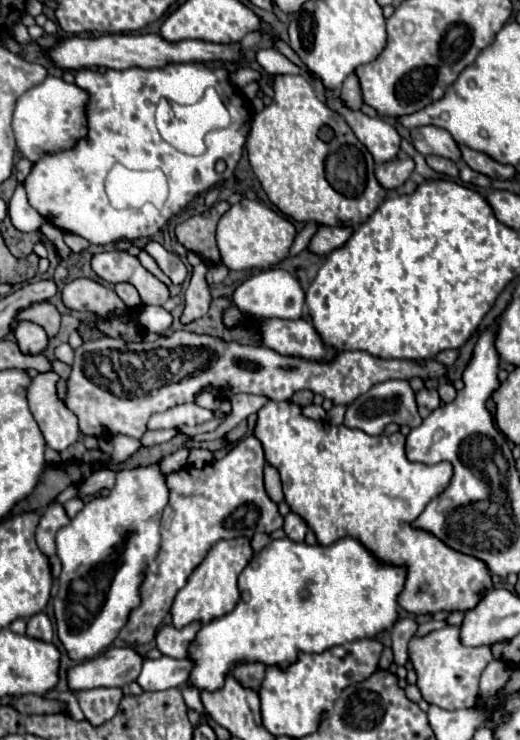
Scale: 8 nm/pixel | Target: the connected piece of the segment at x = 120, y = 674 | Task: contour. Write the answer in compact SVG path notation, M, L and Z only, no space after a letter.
M108 648L100 656L76 664L66 672L70 692L82 692L90 688L112 688L134 682L140 674L142 658L130 648Z

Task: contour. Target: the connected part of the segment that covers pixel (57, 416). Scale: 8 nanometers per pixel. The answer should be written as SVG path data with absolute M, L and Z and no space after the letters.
M44 372L32 378L28 388L28 402L46 444L56 452L62 452L78 440L80 430L76 416L72 416L72 412L56 396L58 378L60 376L56 372Z

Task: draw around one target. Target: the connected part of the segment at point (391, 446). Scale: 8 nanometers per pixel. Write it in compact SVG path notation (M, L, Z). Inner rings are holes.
M270 400L264 408L260 408L254 436L262 442L266 462L280 472L284 498L290 510L308 524L320 546L330 546L340 538L352 536L360 540L378 560L408 568L406 586L398 598L404 610L414 614L434 614L440 610L470 610L478 604L480 592L492 588L488 566L482 560L456 552L434 534L412 526L412 522L422 514L426 504L448 488L452 480L450 462L440 462L434 466L410 462L406 458L406 436L402 432L390 436L368 436L366 432L360 432L356 428L344 428L342 424L332 426L324 420L316 422L306 418L302 414L302 408L292 402Z

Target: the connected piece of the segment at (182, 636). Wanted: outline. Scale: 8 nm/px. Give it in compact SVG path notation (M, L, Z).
M192 622L184 628L174 628L174 626L164 626L156 634L156 648L170 658L186 658L188 654L188 644L192 642L192 636L200 630L200 622Z

